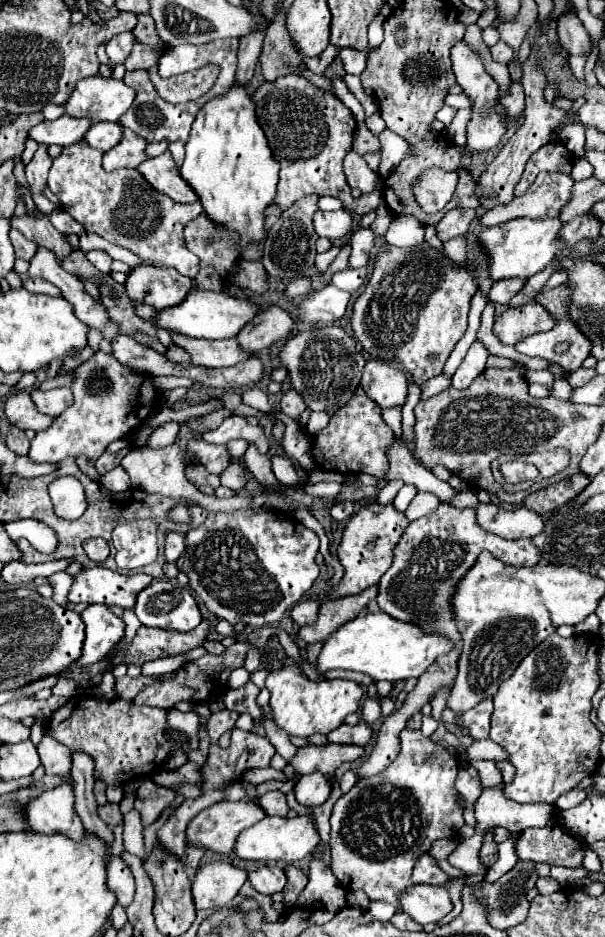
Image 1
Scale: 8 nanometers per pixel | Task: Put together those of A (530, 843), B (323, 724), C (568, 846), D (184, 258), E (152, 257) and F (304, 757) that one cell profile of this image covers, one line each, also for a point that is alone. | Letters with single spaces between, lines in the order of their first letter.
A C
B
D E
F

